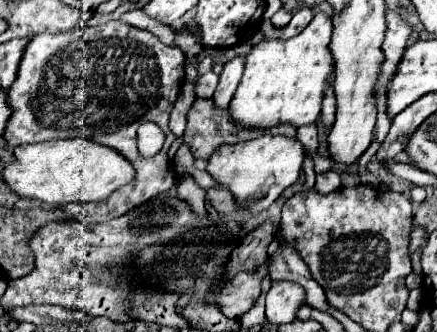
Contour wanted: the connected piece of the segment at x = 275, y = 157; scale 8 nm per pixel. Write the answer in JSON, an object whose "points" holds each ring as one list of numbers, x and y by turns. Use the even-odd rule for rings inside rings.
{"points":[[263,134,247,142,237,142,233,146,217,148,209,158,207,172,217,182,229,186,229,190,245,210,249,208,253,214,257,214,269,208,273,200,297,180,301,172,303,154,305,148,297,138,289,138,281,134]]}

